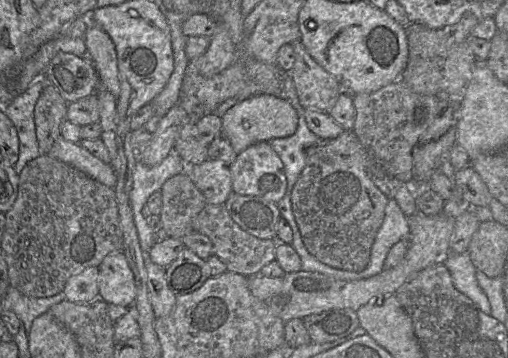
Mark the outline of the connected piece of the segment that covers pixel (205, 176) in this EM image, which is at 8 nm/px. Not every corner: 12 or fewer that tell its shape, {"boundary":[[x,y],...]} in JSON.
{"boundary":[[208,158],[187,171],[207,204],[233,192],[229,166]]}

